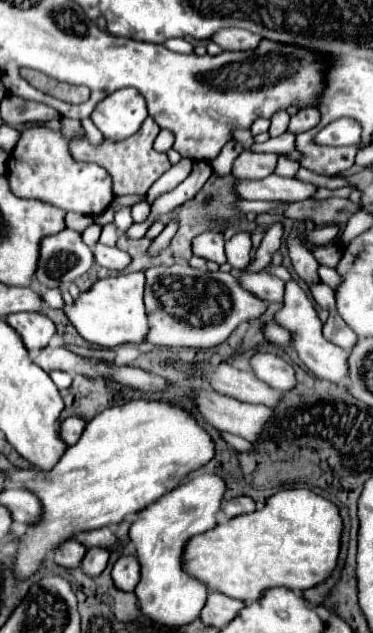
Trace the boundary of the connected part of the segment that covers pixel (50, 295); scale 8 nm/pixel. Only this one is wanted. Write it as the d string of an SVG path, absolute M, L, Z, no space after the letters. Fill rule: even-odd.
M53 288L53 290L43 290L41 292L41 300L43 300L43 304L47 304L49 308L61 308L65 302L63 302L63 298L61 298L61 292L57 290L57 288Z

